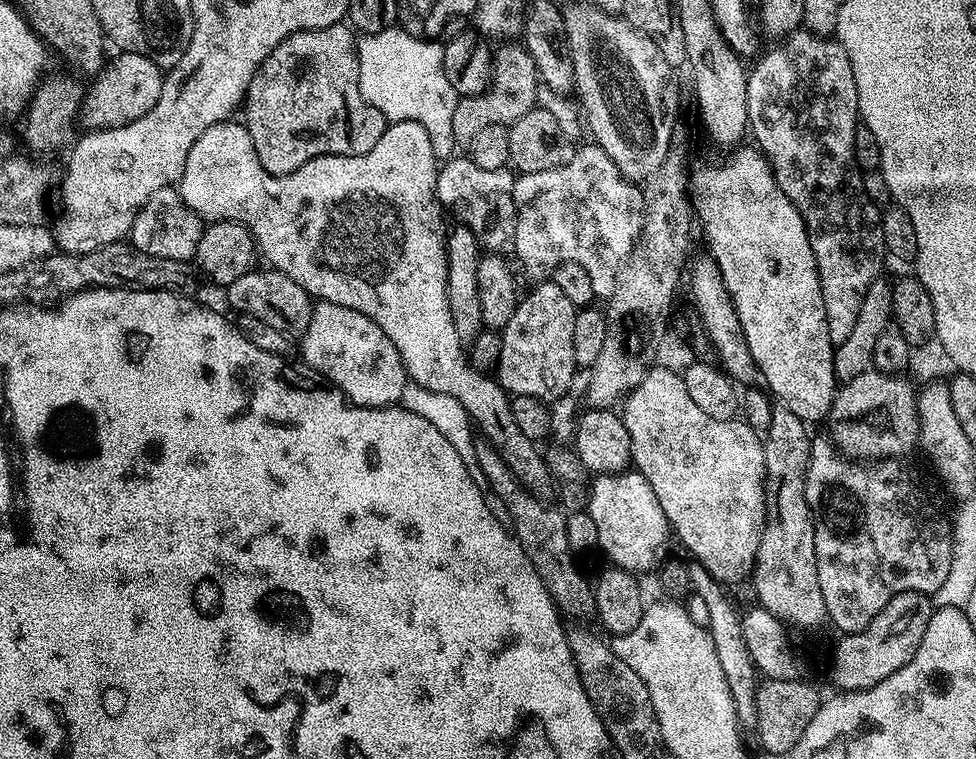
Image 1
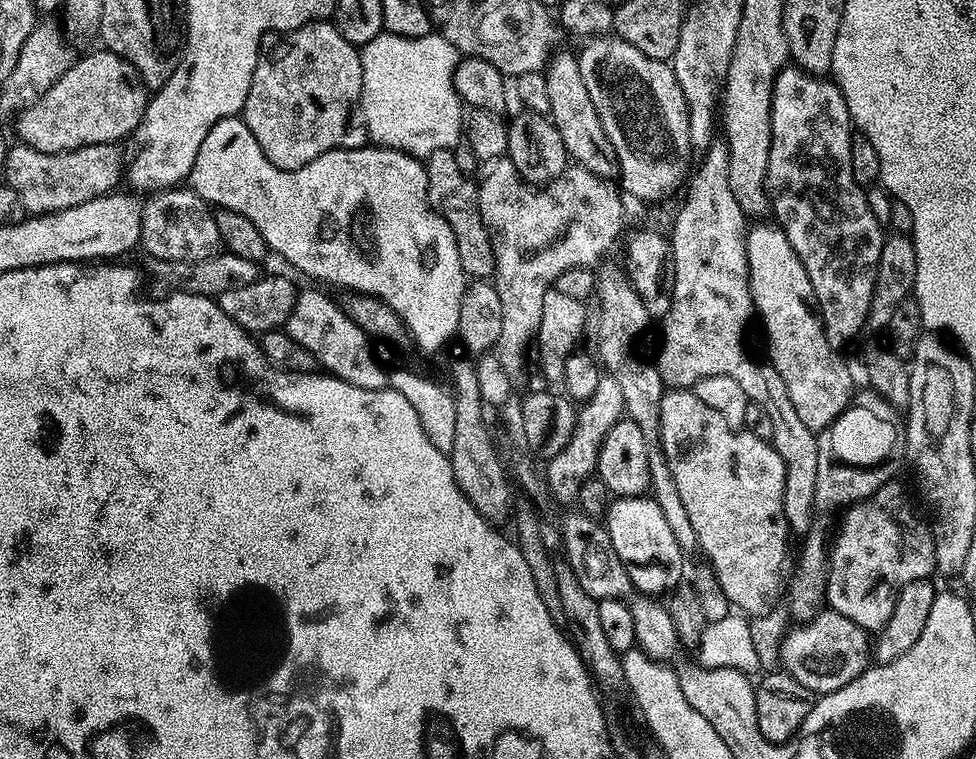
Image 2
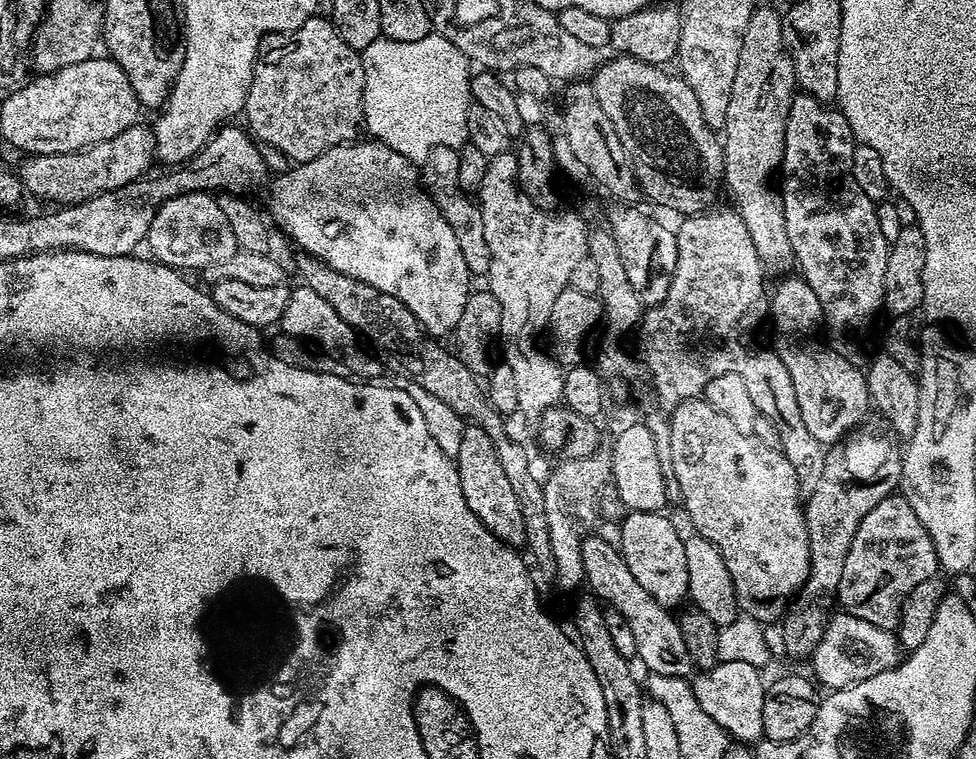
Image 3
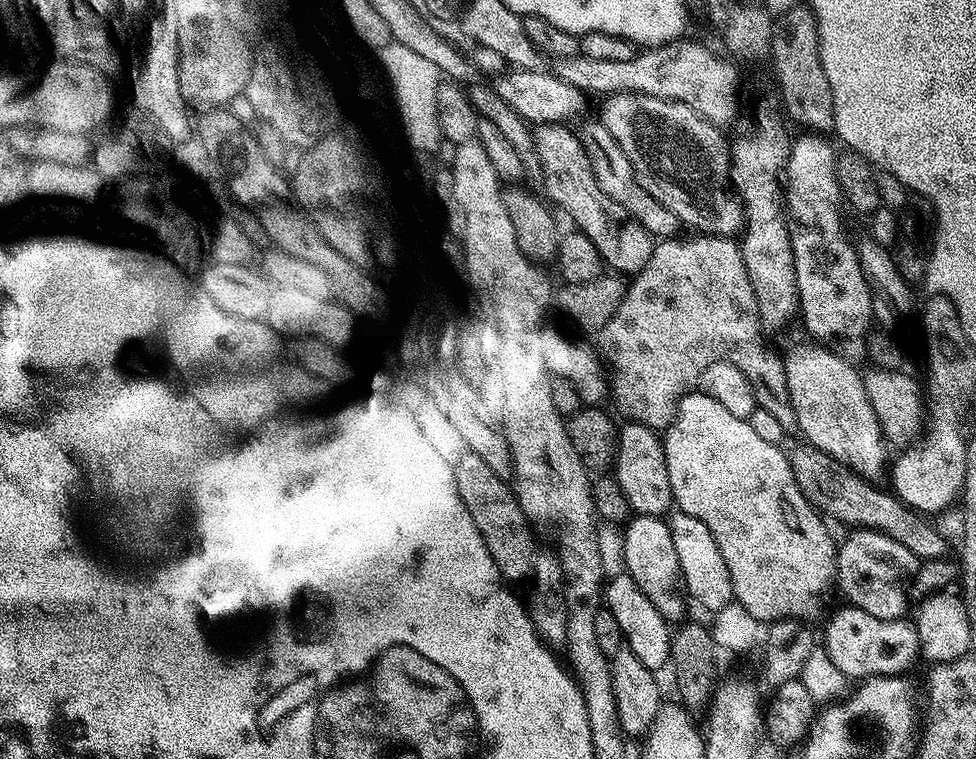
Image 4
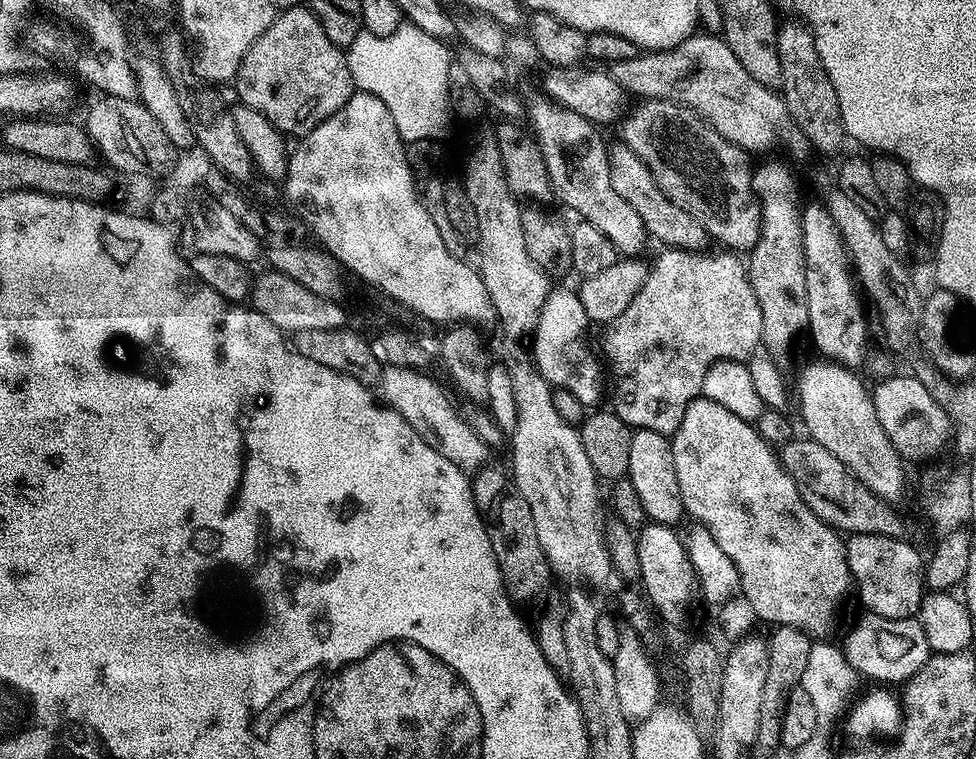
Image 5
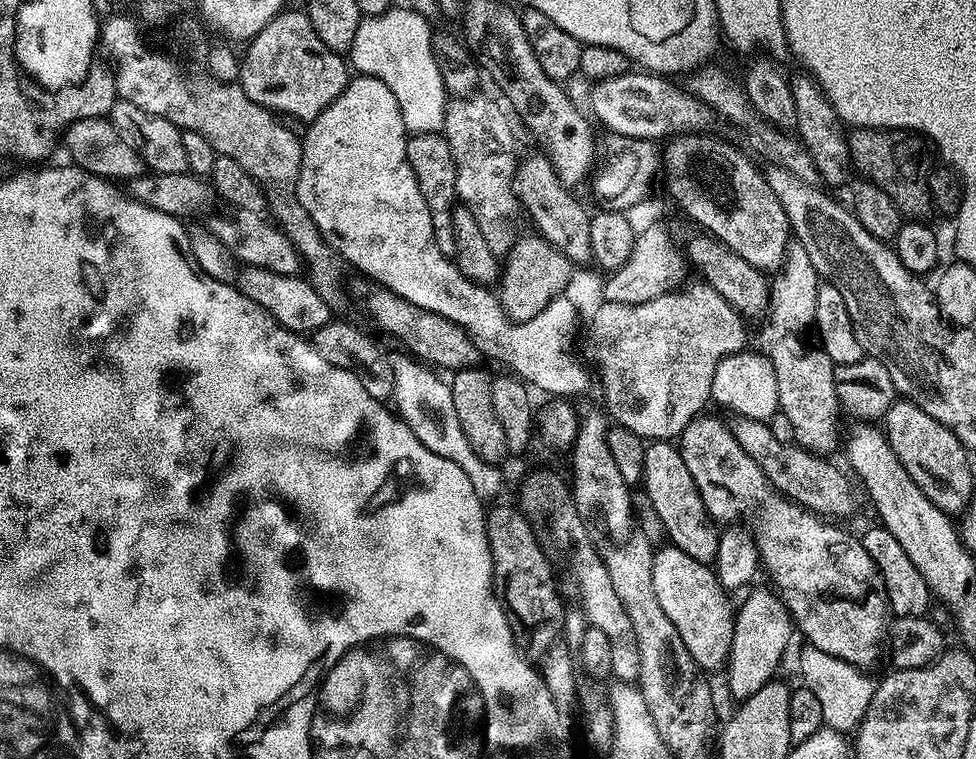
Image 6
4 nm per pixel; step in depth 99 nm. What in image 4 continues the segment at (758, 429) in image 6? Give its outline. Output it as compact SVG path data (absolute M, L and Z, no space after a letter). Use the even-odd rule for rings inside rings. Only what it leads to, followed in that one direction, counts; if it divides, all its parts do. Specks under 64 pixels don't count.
M800 442L793 452L787 453L787 458L792 463L792 473L802 494L812 503L813 508L824 510L828 506L829 514L837 516L844 524L871 528L874 532L881 532L902 542L902 546L906 546L906 550L910 550L917 561L939 560L945 555L948 540L928 521L931 519L925 518L916 509L909 508L891 491L883 492L876 488L880 486L875 483L865 483L863 479L854 478L853 473L841 466L835 458L827 456L807 442Z

